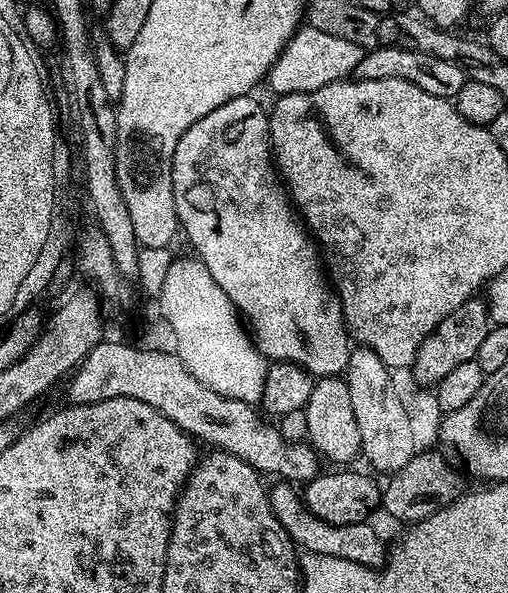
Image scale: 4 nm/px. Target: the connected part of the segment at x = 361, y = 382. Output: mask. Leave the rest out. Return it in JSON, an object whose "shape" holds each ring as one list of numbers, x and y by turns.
{"shape":[[358,345,351,350,344,379,348,383,356,423,359,424,361,454,374,468,388,471,387,473,403,469,418,449,411,436,409,420,400,400,399,390,392,385,391,377,391,370,370,348]]}

